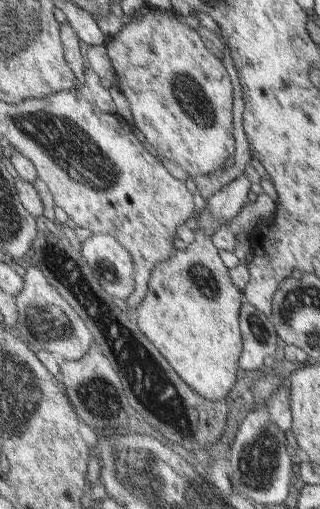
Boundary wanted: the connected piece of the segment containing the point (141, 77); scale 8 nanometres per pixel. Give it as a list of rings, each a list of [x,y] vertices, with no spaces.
[[[138,16],[130,22],[123,24],[120,31],[115,34],[113,38],[109,38],[105,44],[106,50],[108,50],[108,56],[112,62],[112,66],[118,77],[117,87],[125,96],[130,112],[134,121],[134,125],[140,131],[140,134],[144,136],[146,142],[154,148],[160,158],[167,158],[171,160],[185,171],[190,177],[202,176],[203,174],[214,173],[215,170],[220,170],[224,166],[224,160],[226,162],[232,162],[232,158],[236,158],[236,146],[240,146],[240,138],[236,138],[236,114],[232,114],[232,84],[230,84],[230,78],[226,74],[226,70],[222,68],[220,64],[221,60],[214,58],[210,52],[204,47],[204,44],[200,42],[196,31],[191,30],[184,24],[180,24],[178,20],[170,20],[166,22],[162,18],[162,24],[156,24],[152,21],[139,21]]]

